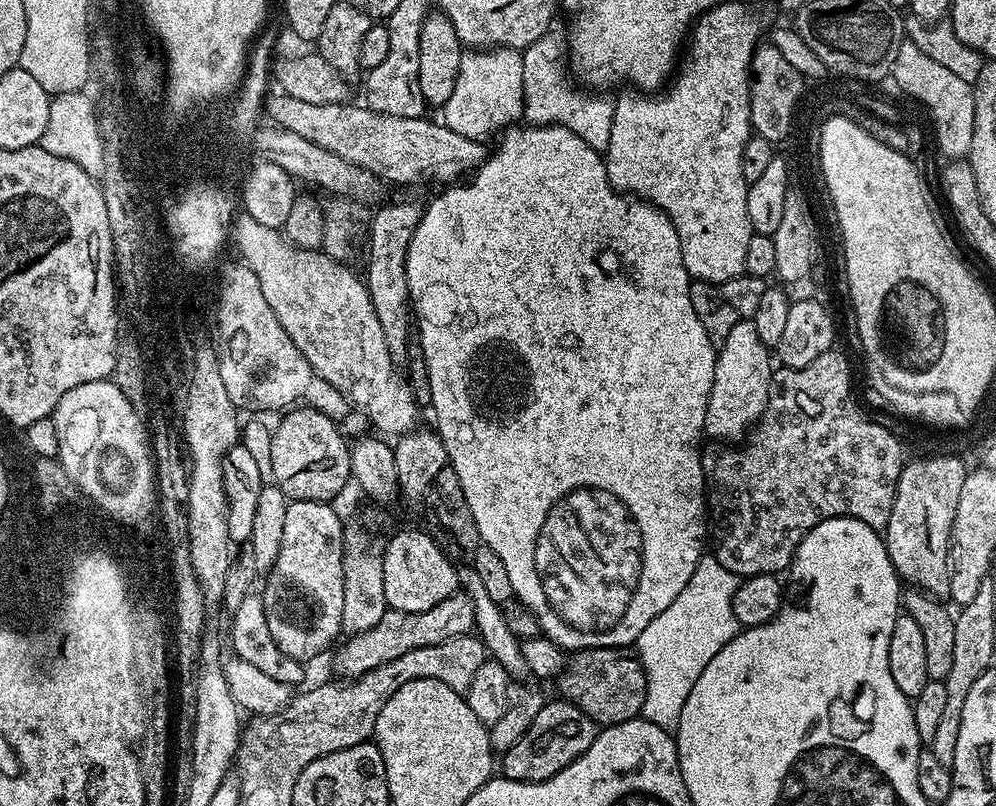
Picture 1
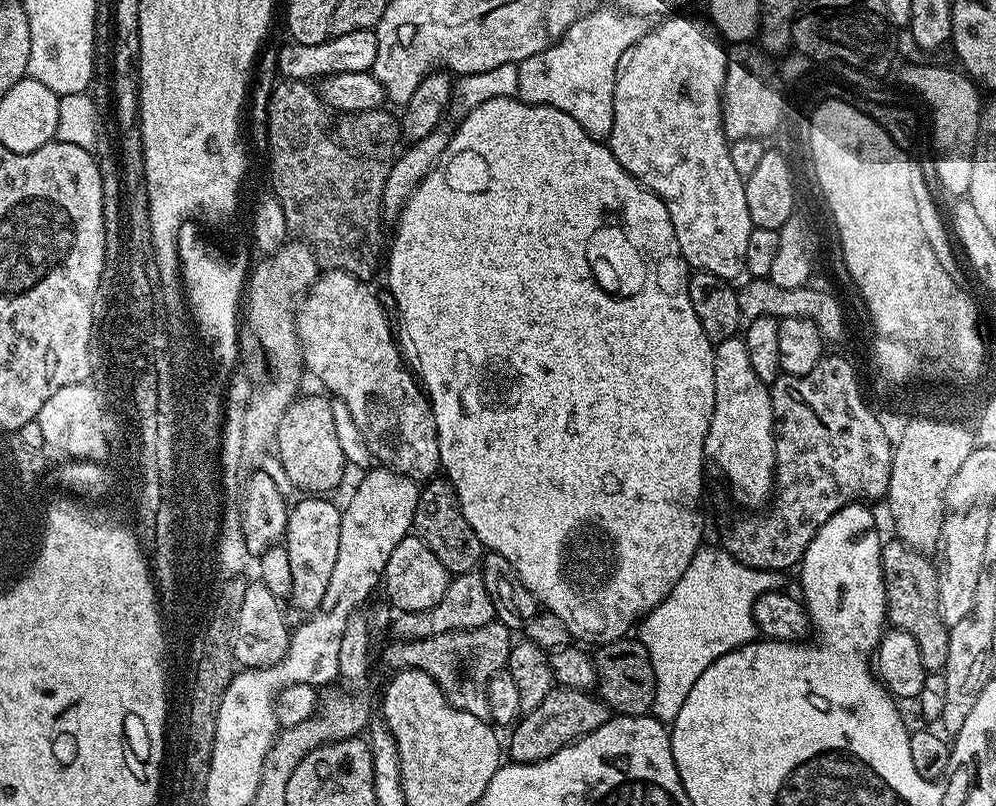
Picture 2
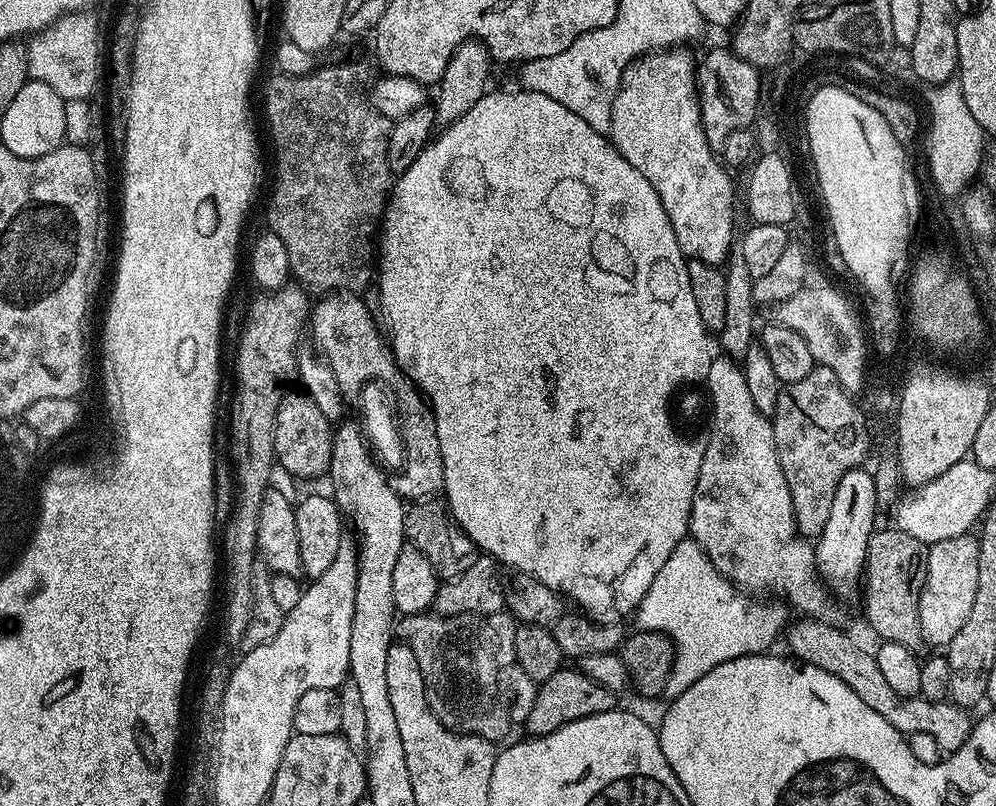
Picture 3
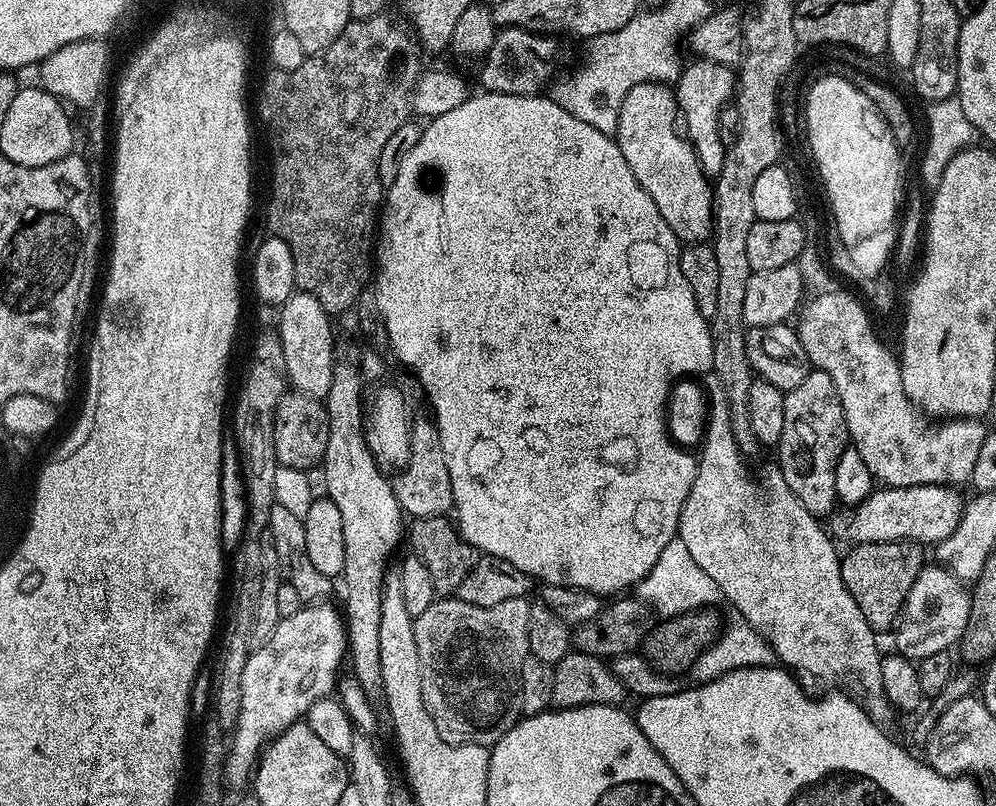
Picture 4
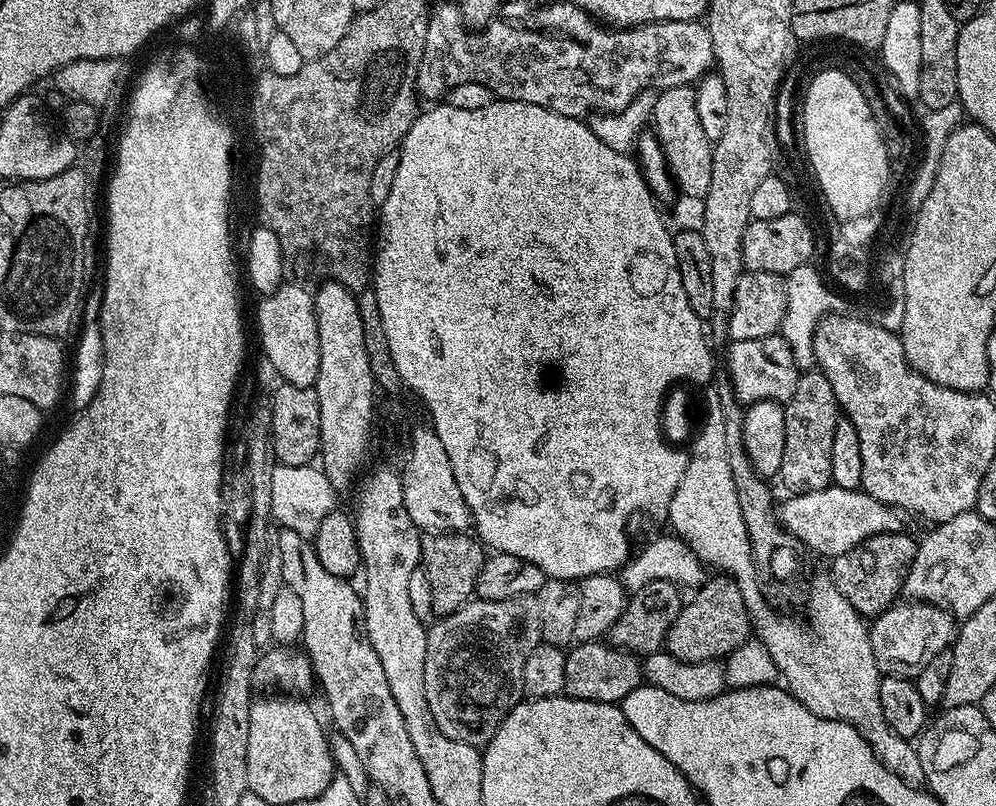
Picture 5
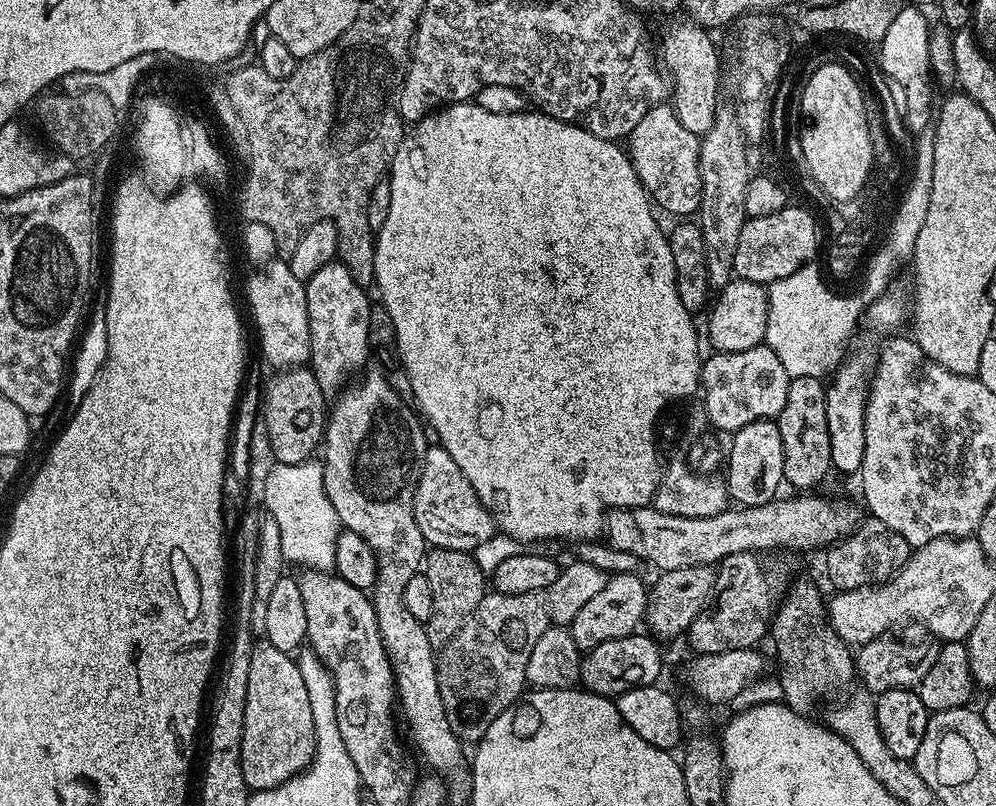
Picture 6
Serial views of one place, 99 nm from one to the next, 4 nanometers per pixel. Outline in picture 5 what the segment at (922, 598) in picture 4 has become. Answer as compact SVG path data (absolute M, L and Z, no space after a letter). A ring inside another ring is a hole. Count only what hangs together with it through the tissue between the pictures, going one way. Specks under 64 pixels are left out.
M923 600L897 602L871 621L868 633L874 646L874 662L886 676L907 676L922 670L930 658L951 649L958 631L957 617L947 608ZM908 603L908 604L904 604Z

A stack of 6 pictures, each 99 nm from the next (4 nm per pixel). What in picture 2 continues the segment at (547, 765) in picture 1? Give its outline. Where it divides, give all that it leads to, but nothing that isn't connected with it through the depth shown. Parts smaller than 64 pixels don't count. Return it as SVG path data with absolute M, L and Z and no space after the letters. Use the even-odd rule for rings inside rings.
M554 686L546 698L534 710L523 713L518 723L511 729L512 737L506 740L506 752L517 764L533 764L539 760L550 758L558 750L575 740L581 740L586 734L598 730L606 721L612 719L614 713L608 703L601 700L599 695L582 690L570 690Z

